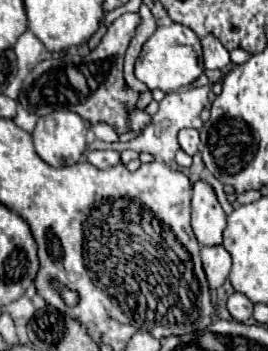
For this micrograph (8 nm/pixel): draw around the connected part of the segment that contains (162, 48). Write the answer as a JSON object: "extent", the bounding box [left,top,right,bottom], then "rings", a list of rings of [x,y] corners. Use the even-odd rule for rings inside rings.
{"extent":[136,23,204,93],"rings":[[[180,23],[158,25],[154,35],[144,43],[140,51],[140,57],[136,61],[136,77],[142,83],[146,83],[150,91],[160,89],[164,93],[172,93],[172,91],[178,91],[180,87],[192,85],[204,73],[200,59],[202,59],[200,37],[192,29]]]}

